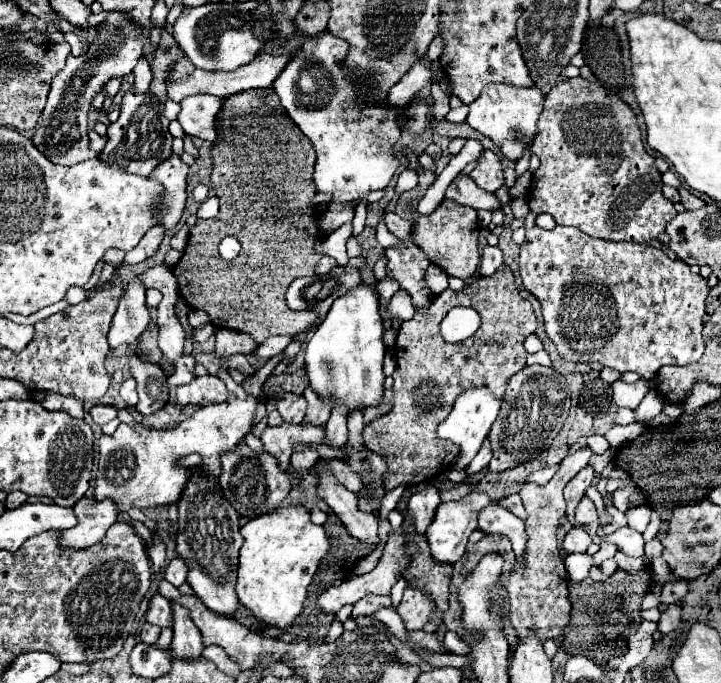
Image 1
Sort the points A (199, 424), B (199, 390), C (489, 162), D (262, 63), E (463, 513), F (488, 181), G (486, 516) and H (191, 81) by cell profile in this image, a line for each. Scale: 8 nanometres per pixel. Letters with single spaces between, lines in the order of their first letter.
A
B
C F
D H
E
G

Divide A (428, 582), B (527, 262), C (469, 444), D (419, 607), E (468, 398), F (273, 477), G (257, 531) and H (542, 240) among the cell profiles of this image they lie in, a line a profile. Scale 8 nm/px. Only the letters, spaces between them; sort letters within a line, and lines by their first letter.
A
B H
C E
D
F
G

